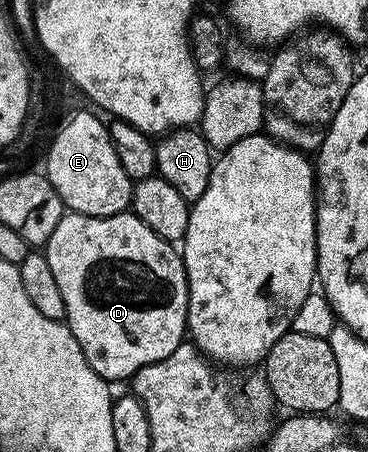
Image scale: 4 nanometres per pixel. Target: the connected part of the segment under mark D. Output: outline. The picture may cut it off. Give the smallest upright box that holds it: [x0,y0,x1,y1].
[44,211,188,383]

